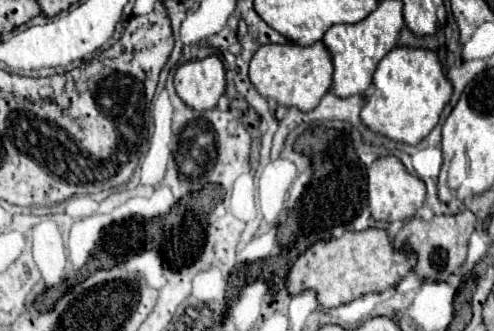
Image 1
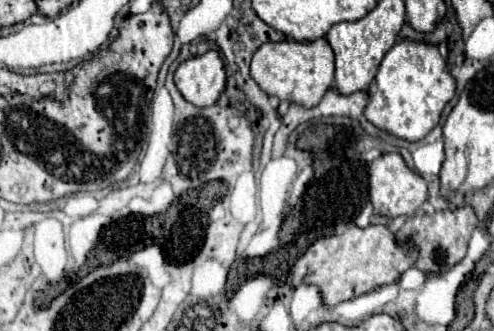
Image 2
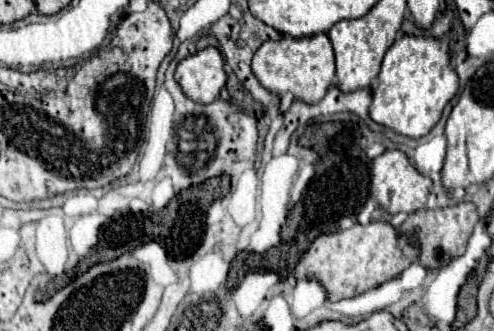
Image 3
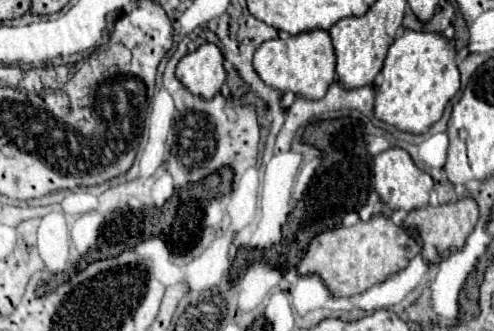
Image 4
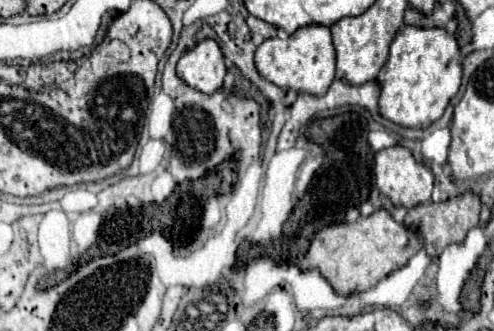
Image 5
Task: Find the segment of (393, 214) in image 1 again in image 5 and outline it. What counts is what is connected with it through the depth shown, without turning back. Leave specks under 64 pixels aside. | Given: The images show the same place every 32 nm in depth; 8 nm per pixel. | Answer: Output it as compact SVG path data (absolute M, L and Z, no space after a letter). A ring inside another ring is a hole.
M392 146L386 150L380 150L374 156L374 174L376 174L376 188L394 204L404 208L414 208L418 204L430 202L430 192L434 184L434 174L424 168L424 164L418 164L412 152L404 146Z

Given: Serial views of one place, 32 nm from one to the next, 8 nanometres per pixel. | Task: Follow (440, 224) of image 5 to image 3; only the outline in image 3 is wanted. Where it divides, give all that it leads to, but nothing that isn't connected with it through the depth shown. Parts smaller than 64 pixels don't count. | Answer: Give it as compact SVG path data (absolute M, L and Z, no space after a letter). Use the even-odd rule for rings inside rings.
M470 202L456 204L452 208L438 208L438 210L418 210L406 218L406 222L400 228L400 234L404 236L414 236L416 242L420 244L420 256L418 262L428 268L436 270L444 264L448 264L452 258L458 258L466 250L466 242L478 222L478 212L476 206Z

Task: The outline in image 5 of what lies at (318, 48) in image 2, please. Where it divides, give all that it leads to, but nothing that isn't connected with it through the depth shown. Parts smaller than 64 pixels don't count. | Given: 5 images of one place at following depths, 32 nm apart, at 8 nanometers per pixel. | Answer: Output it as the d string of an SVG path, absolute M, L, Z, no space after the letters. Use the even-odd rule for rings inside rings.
M324 26L300 28L288 38L272 38L262 42L256 50L254 62L260 76L268 82L310 96L324 96L332 80L336 78L336 52L332 48L332 34L330 28Z

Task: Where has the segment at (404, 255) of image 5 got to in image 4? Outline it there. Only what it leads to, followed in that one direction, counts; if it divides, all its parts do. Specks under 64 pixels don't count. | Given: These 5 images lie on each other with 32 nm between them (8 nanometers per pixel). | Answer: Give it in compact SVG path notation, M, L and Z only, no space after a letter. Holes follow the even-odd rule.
M374 216L368 222L358 222L350 228L334 228L318 234L308 252L298 264L298 274L318 274L334 298L360 294L388 276L406 268L408 262L420 254L420 244L408 236L400 226L384 216Z

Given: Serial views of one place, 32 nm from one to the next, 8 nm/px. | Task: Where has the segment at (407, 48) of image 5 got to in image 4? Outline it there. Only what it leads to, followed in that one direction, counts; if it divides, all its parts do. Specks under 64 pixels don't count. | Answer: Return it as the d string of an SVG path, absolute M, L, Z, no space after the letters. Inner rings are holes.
M402 30L390 46L382 80L376 88L374 118L408 134L424 134L442 118L444 106L460 90L460 72L456 66L456 50L442 34Z

